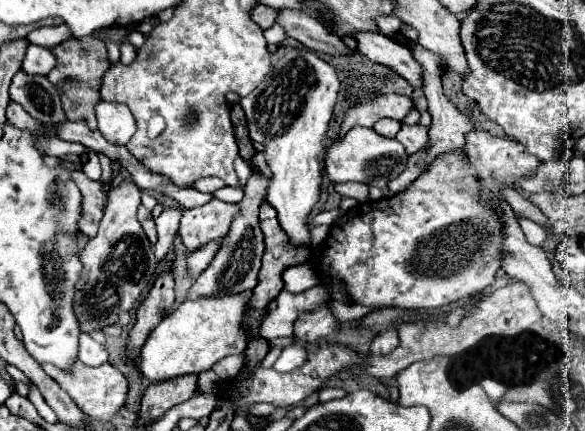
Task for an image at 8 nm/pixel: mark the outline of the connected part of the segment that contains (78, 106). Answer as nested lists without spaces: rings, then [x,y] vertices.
[[[82,38],[82,40],[70,40],[62,42],[54,48],[50,48],[56,56],[56,66],[48,72],[48,80],[58,88],[62,106],[66,108],[66,118],[72,122],[84,120],[90,130],[96,130],[96,118],[94,118],[94,108],[100,100],[100,86],[102,86],[102,76],[110,68],[108,54],[106,54],[106,44],[96,40],[96,38]]]

